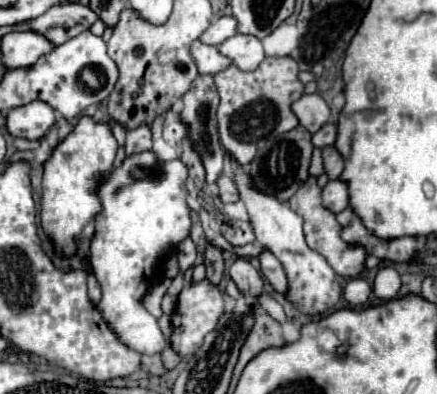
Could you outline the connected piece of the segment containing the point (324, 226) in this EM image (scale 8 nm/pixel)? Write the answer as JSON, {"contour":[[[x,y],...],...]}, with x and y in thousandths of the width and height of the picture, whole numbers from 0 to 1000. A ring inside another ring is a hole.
{"contour":[[[707,449],[707,454],[684,475],[684,485],[670,495],[670,505],[661,505],[661,525],[670,525],[670,536],[680,536],[680,541],[698,556],[698,607],[703,607],[703,622],[707,622],[716,637],[735,642],[735,647],[748,657],[748,668],[762,678],[767,693],[776,693],[776,698],[785,698],[785,703],[799,703],[799,708],[826,698],[826,688],[831,688],[831,662],[835,662],[840,642],[835,642],[835,632],[822,627],[822,622],[799,622],[799,617],[780,612],[780,602],[776,602],[780,576],[776,576],[776,566],[767,561],[767,546],[735,520],[735,480],[725,475],[721,449]]]}

